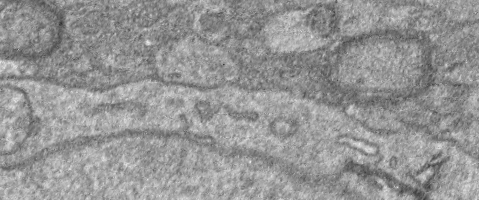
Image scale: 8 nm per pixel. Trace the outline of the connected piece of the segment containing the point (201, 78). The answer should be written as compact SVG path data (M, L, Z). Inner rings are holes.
M192 31L181 38L167 40L152 57L156 76L163 81L199 88L237 83L243 67L243 64L222 45L208 43Z

